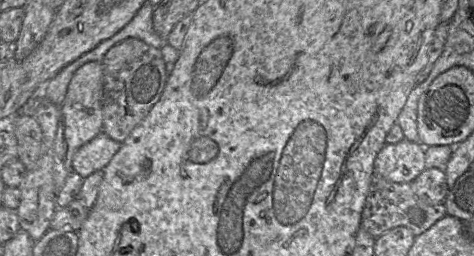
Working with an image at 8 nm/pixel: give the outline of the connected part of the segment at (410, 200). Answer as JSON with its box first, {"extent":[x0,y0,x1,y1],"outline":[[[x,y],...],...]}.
{"extent":[360,172,446,239],"outline":[[[373,172],[362,210],[360,227],[375,239],[398,226],[407,227],[418,236],[446,215],[446,207],[443,203],[435,205],[425,203],[413,192],[411,183],[391,182]]]}

